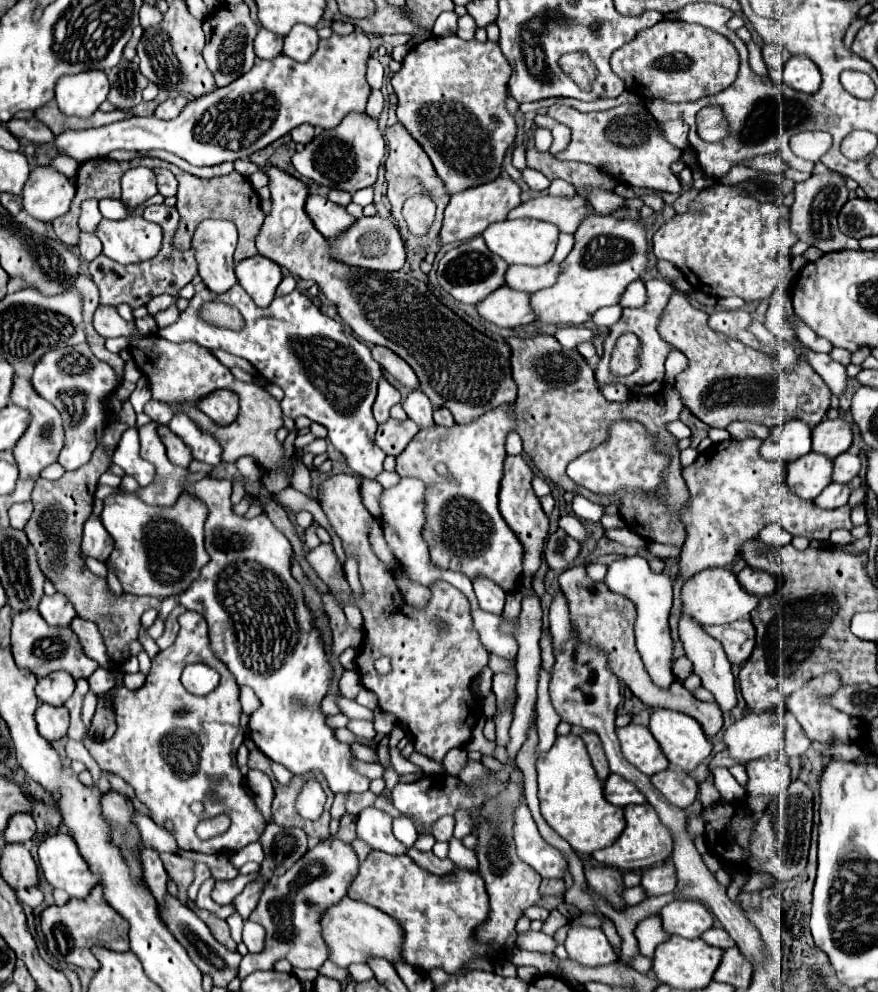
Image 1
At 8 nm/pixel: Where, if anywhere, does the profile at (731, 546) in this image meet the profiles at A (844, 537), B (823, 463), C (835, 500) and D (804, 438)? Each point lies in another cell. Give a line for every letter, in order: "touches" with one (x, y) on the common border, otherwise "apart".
A: touches (837, 529)
B: touches (790, 488)
C: touches (828, 508)
D: touches (769, 459)

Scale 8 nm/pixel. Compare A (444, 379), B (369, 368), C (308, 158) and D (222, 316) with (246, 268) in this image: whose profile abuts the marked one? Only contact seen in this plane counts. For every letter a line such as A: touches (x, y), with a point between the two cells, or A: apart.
A: touches (270, 259)
B: touches (252, 298)
C: apart
D: apart

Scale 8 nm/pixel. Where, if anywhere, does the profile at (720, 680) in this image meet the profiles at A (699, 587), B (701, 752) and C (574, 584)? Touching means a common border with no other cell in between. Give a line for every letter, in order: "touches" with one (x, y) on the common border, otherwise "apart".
A: touches (693, 617)
B: apart
C: touches (719, 707)

